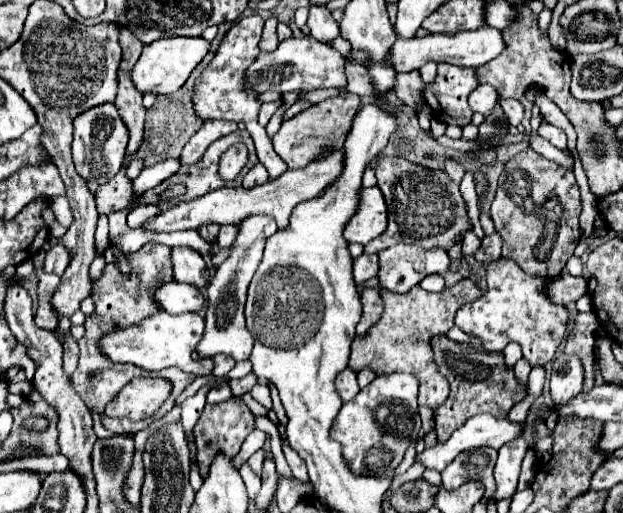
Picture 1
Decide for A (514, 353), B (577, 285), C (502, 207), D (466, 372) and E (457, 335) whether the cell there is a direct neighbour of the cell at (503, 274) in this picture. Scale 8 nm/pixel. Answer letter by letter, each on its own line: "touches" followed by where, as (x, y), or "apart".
A: touches (517, 343)
B: touches (548, 296)
C: touches (523, 270)
D: touches (491, 351)
E: touches (469, 335)

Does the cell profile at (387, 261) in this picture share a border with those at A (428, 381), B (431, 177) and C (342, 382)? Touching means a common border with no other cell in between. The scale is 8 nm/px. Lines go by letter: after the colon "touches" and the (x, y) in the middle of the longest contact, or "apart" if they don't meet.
A: touches (398, 292)
B: touches (414, 243)
C: apart

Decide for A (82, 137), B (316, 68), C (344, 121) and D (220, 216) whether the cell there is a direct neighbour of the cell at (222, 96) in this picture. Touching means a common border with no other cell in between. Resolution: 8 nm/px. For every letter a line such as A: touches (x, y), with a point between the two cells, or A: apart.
A: apart
B: touches (245, 75)
C: touches (279, 155)
D: touches (279, 175)

